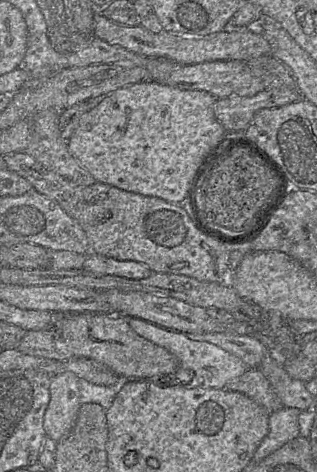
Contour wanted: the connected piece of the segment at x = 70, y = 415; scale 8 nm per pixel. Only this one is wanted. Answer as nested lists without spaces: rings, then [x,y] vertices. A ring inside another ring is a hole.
[[[62,372],[52,377],[50,401],[44,414],[43,428],[48,438],[54,442],[61,440],[73,428],[81,406],[79,378],[72,372]]]

